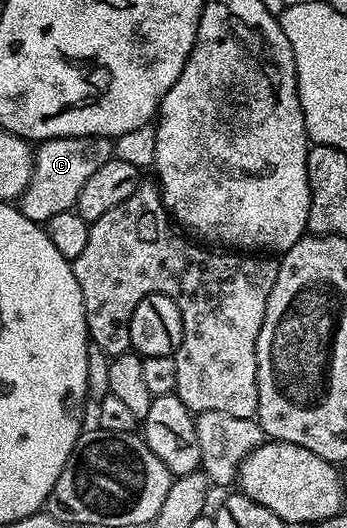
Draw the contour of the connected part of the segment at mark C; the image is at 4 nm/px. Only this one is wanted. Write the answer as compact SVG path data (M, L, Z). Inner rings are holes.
M100 136L47 138L39 141L34 150L34 171L28 180L28 188L24 188L21 198L17 199L18 209L22 211L24 216L28 216L28 220L39 224L52 220L52 216L57 216L59 212L68 212L75 209L84 184L88 184L88 180L92 180L92 176L96 176L96 172L100 172L100 168L104 168L106 161L112 157L114 157L113 141Z

